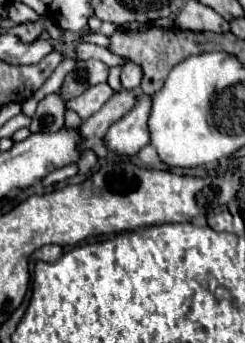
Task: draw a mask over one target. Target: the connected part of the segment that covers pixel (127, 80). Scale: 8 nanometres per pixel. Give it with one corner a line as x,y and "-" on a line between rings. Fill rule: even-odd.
127,61
121,69
121,83
125,89
137,89
141,85
141,79
143,79
143,71
137,63
133,61

